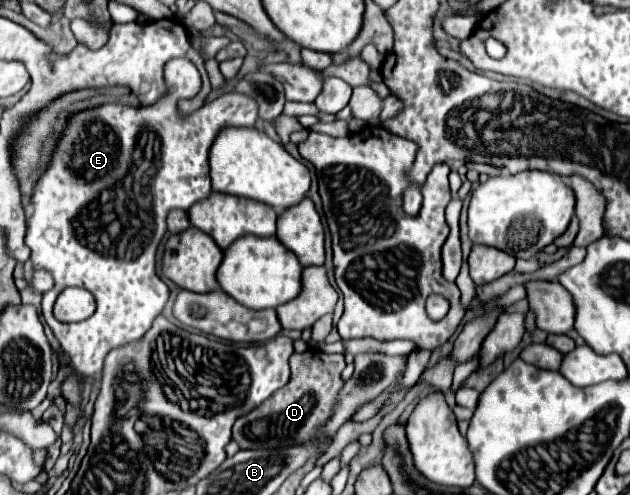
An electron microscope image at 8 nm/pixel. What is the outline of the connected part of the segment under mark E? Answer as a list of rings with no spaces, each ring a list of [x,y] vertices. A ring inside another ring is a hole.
[[[173,58],[165,64],[163,76],[167,92],[151,106],[107,102],[79,112],[79,120],[59,136],[51,162],[37,178],[33,194],[25,200],[25,204],[31,206],[25,244],[31,250],[33,270],[47,270],[55,280],[55,286],[43,294],[43,316],[59,340],[63,354],[69,358],[69,366],[83,378],[99,378],[105,356],[113,348],[143,338],[153,320],[161,314],[169,300],[169,288],[157,276],[155,256],[157,246],[167,232],[167,214],[173,208],[189,210],[191,204],[205,200],[213,192],[209,178],[209,150],[219,132],[231,126],[253,128],[259,118],[255,100],[239,92],[223,94],[205,103],[205,108],[197,110],[193,116],[179,118],[177,100],[181,98],[181,92],[199,88],[199,72],[193,62]],[[67,286],[81,286],[95,296],[97,310],[85,322],[63,324],[53,316],[53,304]]]

